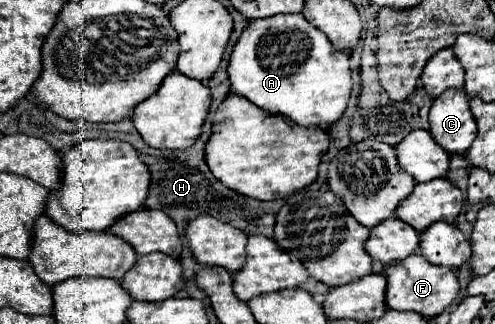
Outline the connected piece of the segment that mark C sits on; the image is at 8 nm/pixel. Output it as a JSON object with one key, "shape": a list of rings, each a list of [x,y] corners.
{"shape":[[[451,88],[433,100],[429,124],[433,140],[449,154],[465,154],[477,134],[477,126],[469,110],[469,98],[463,90]]]}

